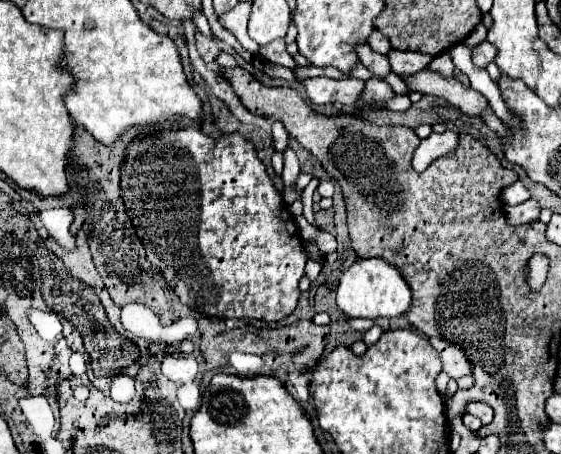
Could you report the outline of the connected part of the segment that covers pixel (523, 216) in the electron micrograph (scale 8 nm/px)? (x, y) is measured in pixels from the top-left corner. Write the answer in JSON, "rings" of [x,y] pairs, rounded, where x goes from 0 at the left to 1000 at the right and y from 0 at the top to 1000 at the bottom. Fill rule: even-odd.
{"rings":[[[943,438],[929,452],[918,452],[918,456],[907,456],[900,452],[900,478],[911,496],[936,496],[936,491],[950,491],[961,482],[961,465],[964,456],[957,452],[957,443]]]}

